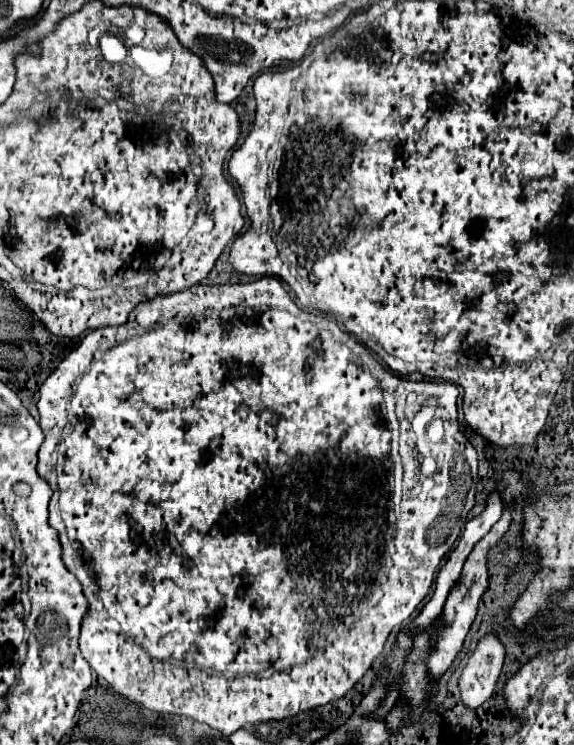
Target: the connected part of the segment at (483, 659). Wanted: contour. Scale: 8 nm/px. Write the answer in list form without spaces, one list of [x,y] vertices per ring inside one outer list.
[[[487,632],[479,640],[473,656],[469,658],[469,664],[465,666],[459,678],[461,698],[467,708],[477,708],[491,698],[503,668],[503,660],[505,660],[503,642],[495,632]]]

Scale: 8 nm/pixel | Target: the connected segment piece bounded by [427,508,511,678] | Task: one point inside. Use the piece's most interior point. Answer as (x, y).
(460, 610)

